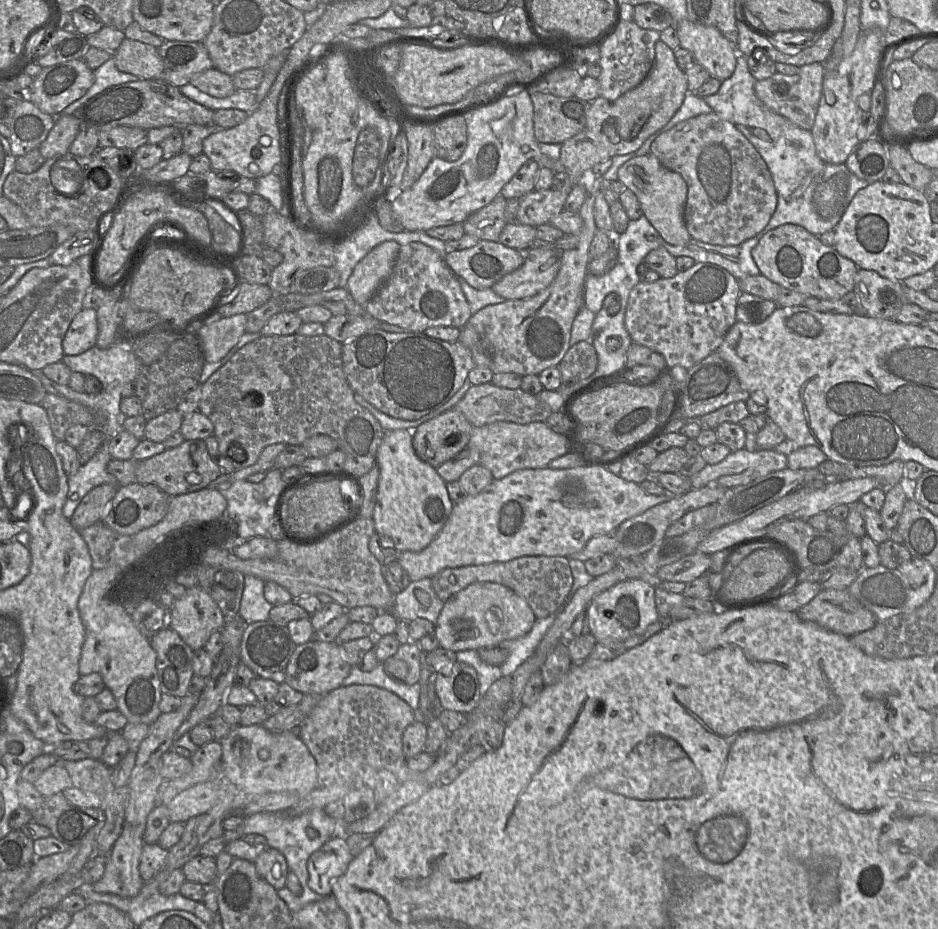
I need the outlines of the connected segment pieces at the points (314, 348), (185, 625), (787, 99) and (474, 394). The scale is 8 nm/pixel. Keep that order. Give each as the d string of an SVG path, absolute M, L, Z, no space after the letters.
M297 333L292 335L262 335L260 338L241 347L228 362L216 370L208 380L203 383L198 411L207 416L212 422L214 426L213 436L218 442L219 453L232 462L232 467L234 467L235 471L256 463L261 452L269 445L277 443L302 445L305 440L317 434L328 435L336 440L339 447L338 449L345 453L344 470L361 477L373 468L376 464L377 450L382 442L385 431L378 420L366 408L355 401L354 392L351 389L343 370L341 351L342 343L325 334L318 336L304 336Z
M199 585L193 588L186 588L186 593L175 598L170 608L170 628L178 633L183 641L194 651L203 648L211 634L221 630L224 626L224 617L216 602Z
M814 62L799 67L799 72L795 75L776 72L767 79L758 80L754 84L754 92L769 109L786 117L800 128L811 131L822 94L823 77L824 64Z
M491 382L472 385L457 402L454 409L463 413L473 427L498 421L508 421L517 424L528 424L536 421L545 422L552 413L551 408L540 401L536 395L525 392L521 388L498 387Z

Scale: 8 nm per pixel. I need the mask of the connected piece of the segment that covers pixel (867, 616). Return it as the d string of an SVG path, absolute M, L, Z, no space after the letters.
M848 589L821 590L796 613L801 620L815 622L848 637L869 630L877 623L875 615L855 599Z

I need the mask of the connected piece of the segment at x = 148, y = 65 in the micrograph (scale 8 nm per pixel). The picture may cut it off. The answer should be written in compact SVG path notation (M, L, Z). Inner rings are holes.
M124 39L112 55L117 69L140 79L160 79L163 61L158 48L142 42Z

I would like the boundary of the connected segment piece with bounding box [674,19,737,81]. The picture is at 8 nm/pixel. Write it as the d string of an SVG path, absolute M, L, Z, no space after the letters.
M688 19L674 26L680 47L690 51L695 61L709 72L710 77L724 81L733 74L737 49L718 29Z

